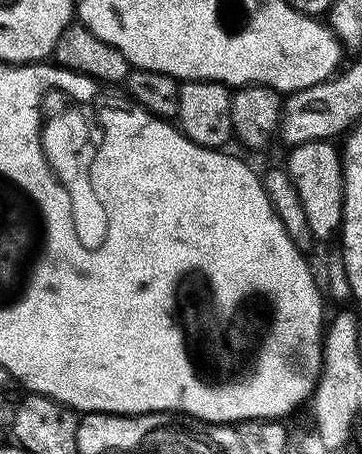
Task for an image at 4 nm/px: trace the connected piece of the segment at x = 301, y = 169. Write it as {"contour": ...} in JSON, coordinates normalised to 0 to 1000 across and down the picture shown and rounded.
{"contour":[[[923,311],[845,313],[801,324],[790,333],[787,372],[820,414],[831,458],[854,485],[854,511],[865,511],[873,535],[903,533],[939,513],[948,493],[948,350],[942,330]]]}

